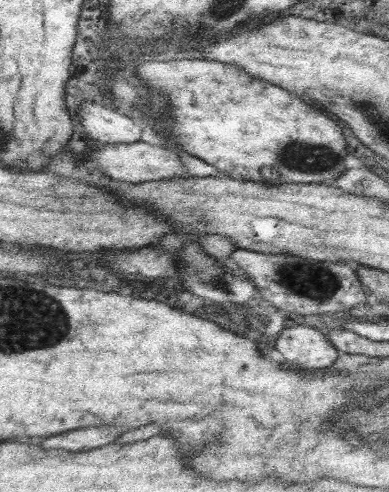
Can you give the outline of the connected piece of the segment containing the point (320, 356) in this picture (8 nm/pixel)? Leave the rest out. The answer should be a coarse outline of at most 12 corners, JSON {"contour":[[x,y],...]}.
{"contour":[[290,327],[275,341],[281,359],[306,370],[339,356],[325,329]]}

